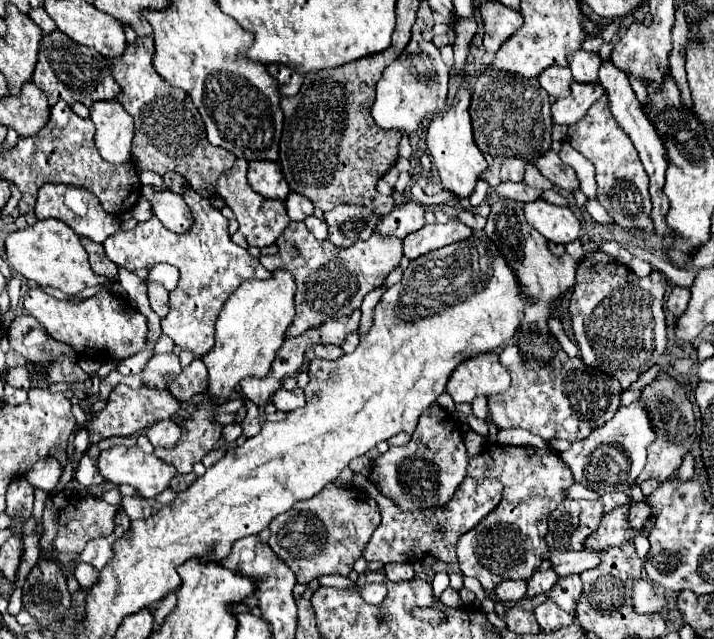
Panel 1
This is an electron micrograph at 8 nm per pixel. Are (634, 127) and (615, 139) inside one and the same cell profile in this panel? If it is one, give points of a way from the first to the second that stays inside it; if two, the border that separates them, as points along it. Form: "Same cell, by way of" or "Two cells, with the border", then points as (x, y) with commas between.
Two cells, with the border (607, 98), (609, 99), (611, 115), (614, 115), (619, 127), (630, 136), (630, 140), (634, 143), (644, 168)

